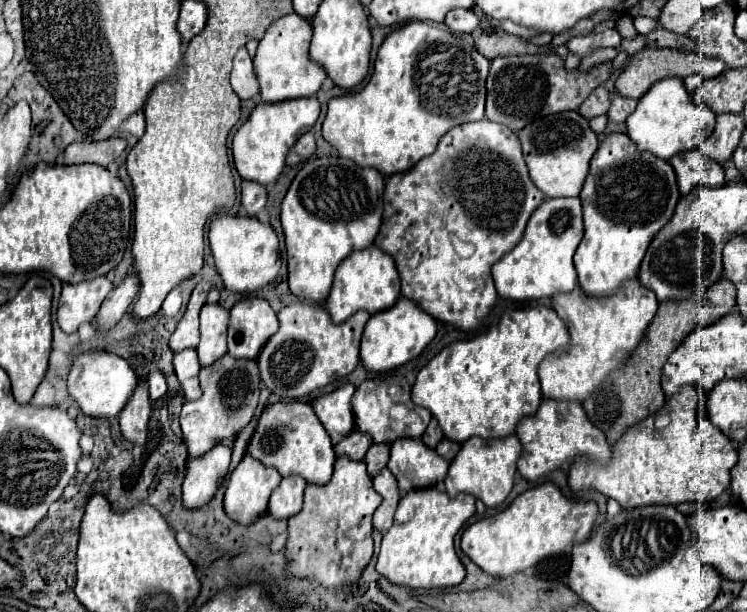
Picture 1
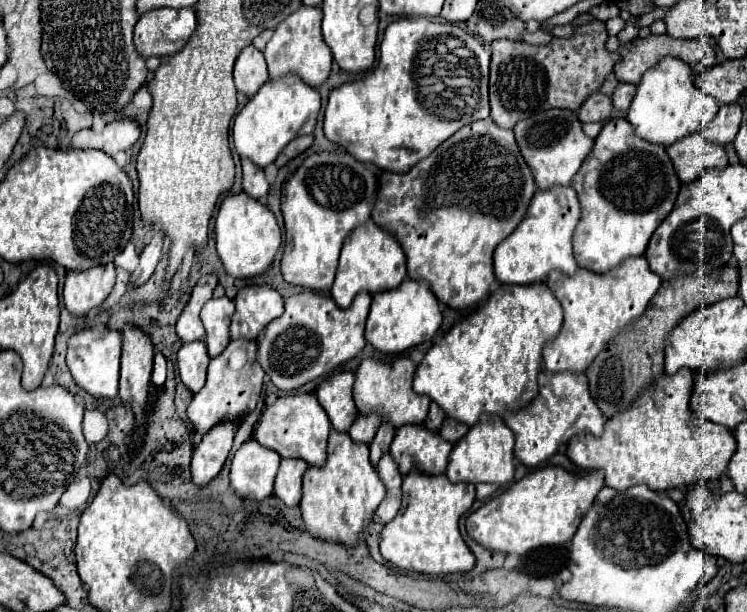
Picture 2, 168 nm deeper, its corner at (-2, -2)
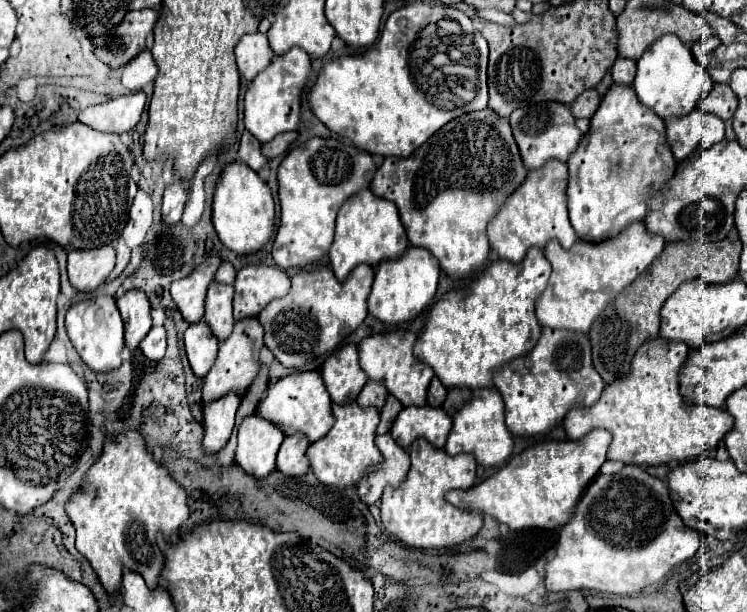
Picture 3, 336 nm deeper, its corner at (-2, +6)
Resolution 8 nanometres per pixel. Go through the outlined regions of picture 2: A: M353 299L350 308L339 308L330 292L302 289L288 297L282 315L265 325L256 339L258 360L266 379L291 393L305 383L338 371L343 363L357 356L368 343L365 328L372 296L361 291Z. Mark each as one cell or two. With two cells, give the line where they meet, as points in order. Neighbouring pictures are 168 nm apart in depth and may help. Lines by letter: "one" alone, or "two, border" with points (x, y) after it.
A: one

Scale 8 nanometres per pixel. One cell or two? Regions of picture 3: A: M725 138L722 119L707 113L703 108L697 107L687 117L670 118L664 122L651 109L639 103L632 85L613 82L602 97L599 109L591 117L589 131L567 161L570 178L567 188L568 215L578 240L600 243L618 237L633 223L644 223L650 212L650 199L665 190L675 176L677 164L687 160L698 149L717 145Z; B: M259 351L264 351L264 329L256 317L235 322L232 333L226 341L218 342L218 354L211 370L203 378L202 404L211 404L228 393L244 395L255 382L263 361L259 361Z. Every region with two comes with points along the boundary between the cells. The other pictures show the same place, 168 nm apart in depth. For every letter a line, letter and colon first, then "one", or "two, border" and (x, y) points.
A: two, border (666, 122), (666, 142), (672, 156), (678, 162)
B: one

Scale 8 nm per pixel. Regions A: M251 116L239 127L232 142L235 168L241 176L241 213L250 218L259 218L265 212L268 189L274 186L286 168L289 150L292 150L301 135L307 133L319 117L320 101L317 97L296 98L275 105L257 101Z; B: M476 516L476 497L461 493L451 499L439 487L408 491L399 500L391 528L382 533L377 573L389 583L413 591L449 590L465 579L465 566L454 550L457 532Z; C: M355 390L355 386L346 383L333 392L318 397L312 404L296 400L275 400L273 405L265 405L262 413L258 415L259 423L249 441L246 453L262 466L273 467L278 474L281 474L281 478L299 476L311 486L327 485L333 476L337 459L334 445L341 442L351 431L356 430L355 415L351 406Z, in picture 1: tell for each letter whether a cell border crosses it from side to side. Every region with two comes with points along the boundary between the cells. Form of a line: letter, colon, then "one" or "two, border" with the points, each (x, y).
A: two, border (243, 180), (256, 182), (267, 189)
B: one
C: two, border (312, 404), (311, 407), (314, 414), (333, 445)

